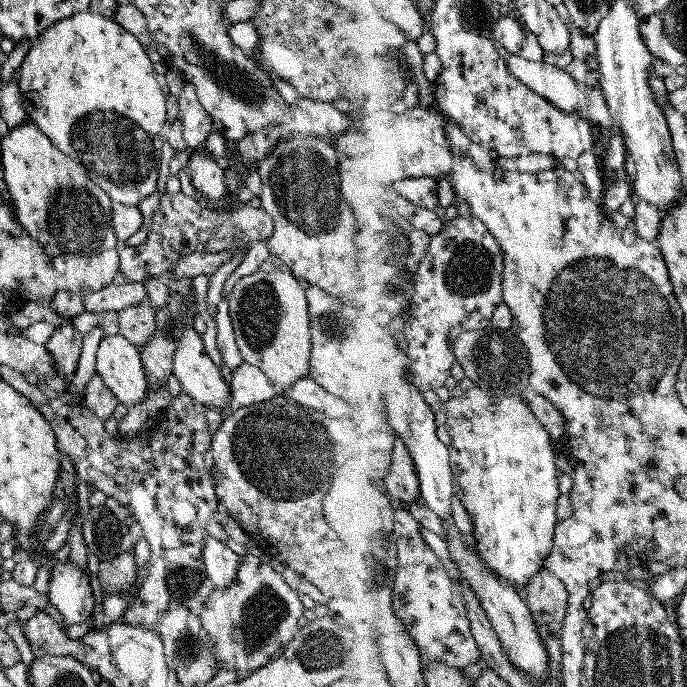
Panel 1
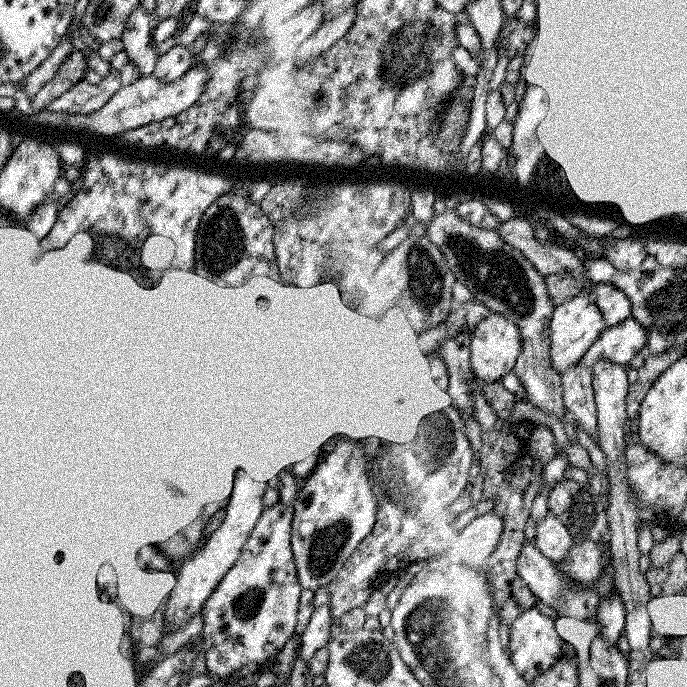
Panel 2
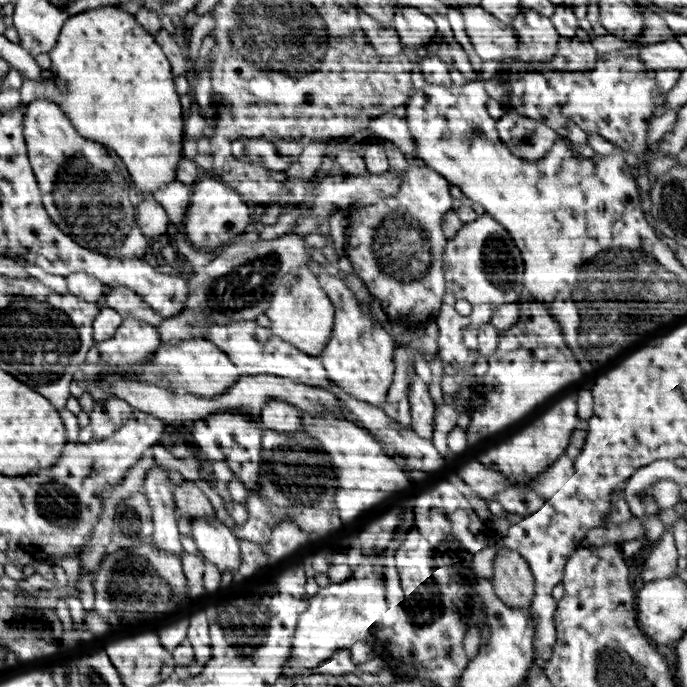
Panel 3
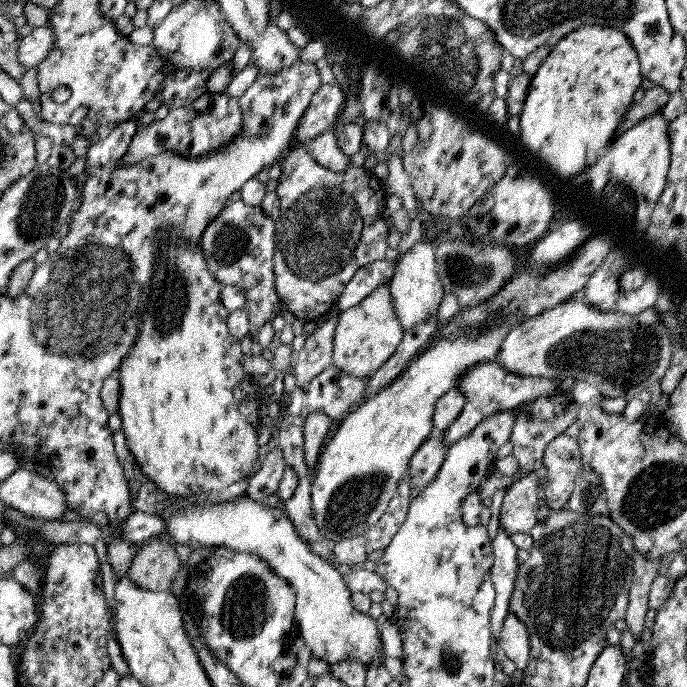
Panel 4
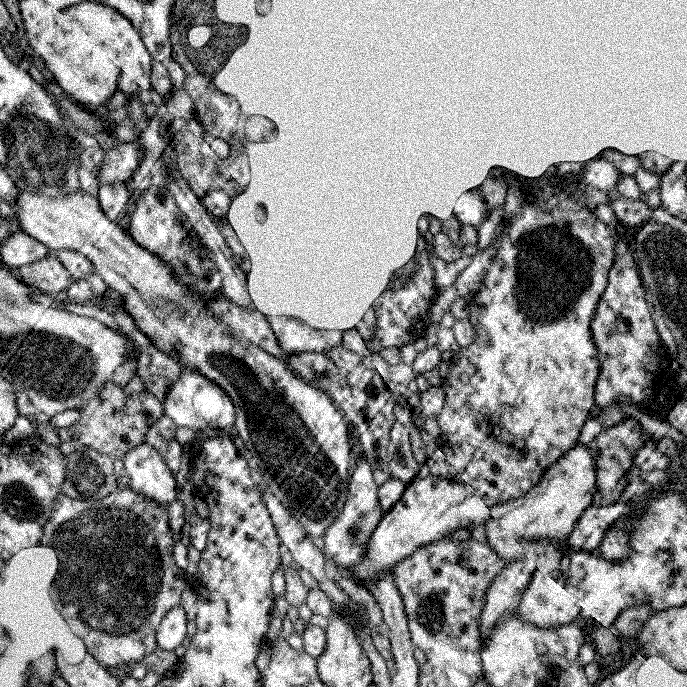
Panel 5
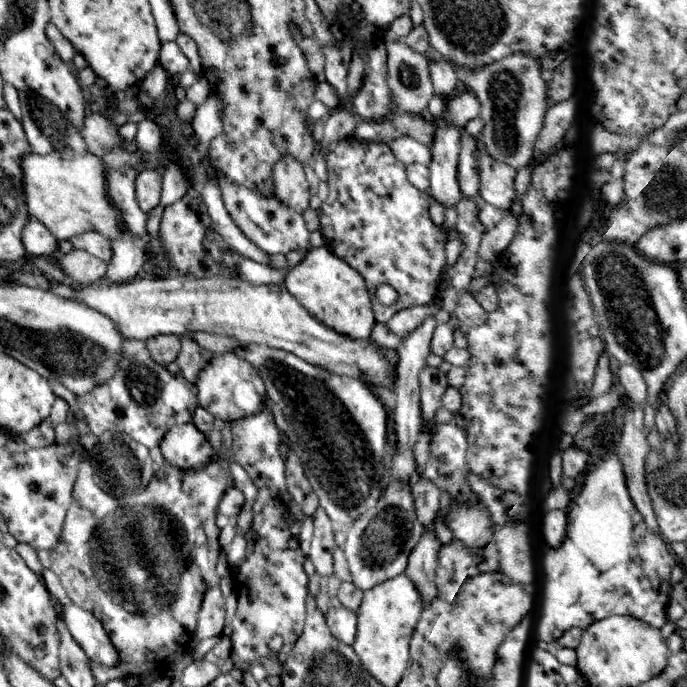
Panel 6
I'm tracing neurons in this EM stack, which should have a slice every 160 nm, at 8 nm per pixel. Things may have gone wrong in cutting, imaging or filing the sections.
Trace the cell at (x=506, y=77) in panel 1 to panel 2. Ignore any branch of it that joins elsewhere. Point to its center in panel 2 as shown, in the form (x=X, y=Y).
(x=192, y=139)

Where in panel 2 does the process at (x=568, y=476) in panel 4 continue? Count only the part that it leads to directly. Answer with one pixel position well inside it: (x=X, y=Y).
(x=552, y=540)

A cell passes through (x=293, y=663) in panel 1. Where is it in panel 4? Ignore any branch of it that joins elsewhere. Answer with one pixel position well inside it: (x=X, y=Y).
(x=332, y=630)

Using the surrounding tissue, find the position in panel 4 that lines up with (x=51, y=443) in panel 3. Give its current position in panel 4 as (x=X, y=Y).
(x=673, y=427)

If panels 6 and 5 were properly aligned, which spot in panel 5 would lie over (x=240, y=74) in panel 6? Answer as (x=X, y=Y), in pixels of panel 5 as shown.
(x=233, y=105)

